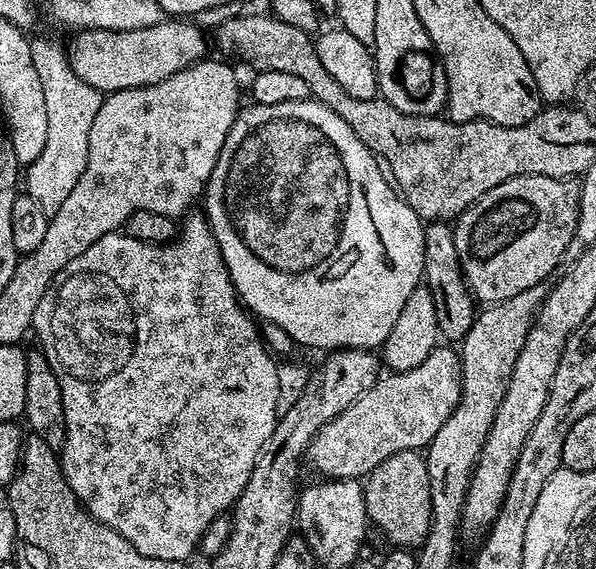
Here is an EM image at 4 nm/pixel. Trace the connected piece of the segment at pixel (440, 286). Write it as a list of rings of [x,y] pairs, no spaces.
[[[443,221],[429,222],[425,227],[423,280],[431,291],[436,307],[439,334],[456,343],[466,336],[476,316],[476,299],[467,287],[466,279],[459,266],[453,228]]]

